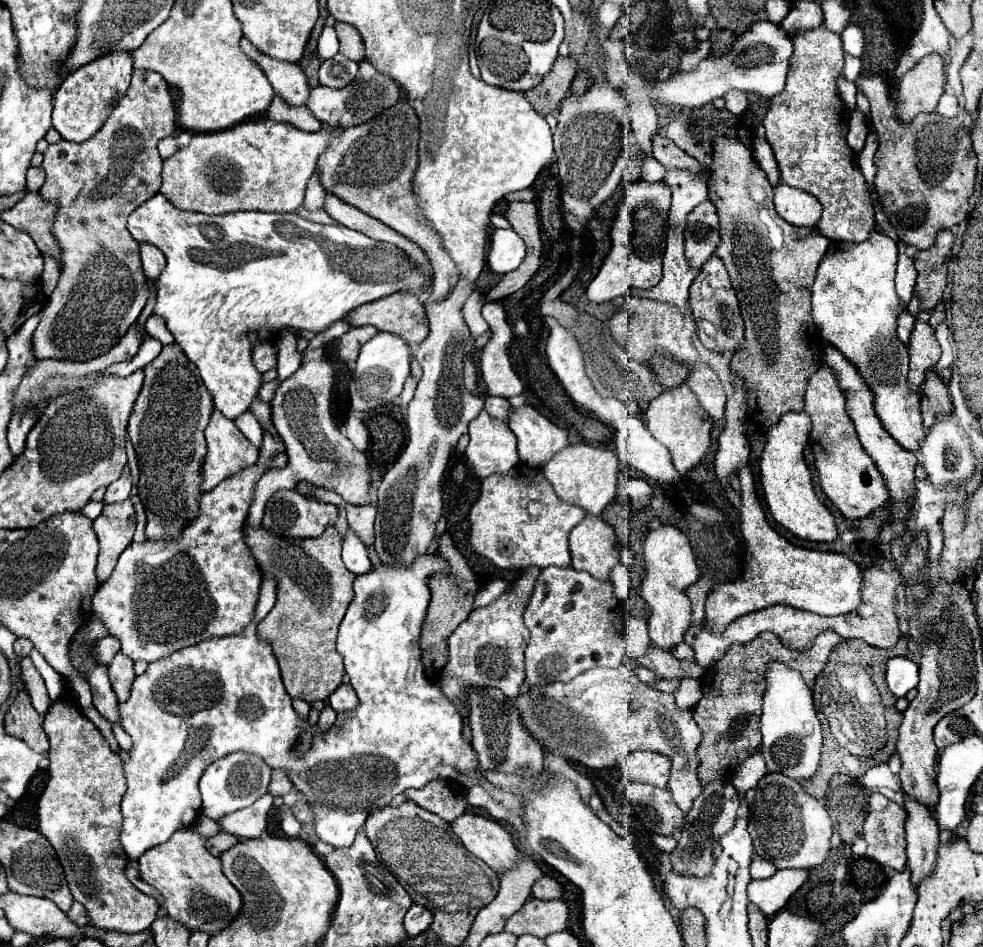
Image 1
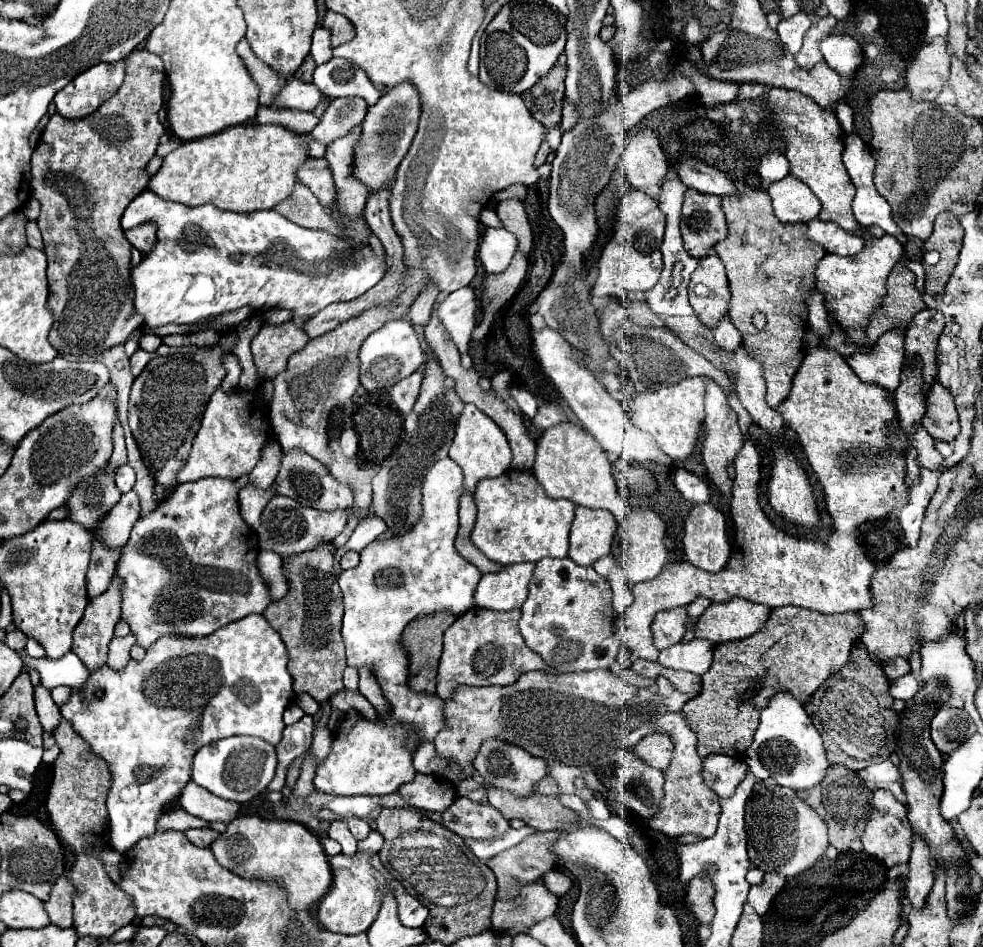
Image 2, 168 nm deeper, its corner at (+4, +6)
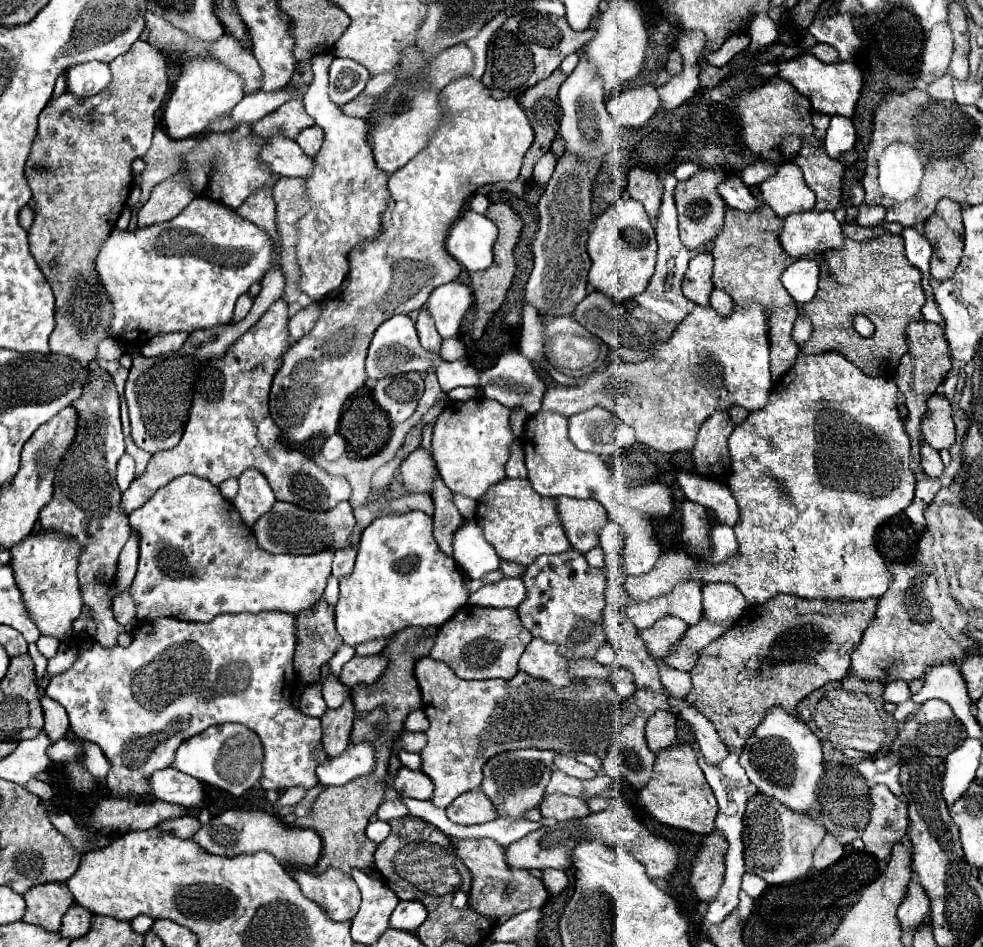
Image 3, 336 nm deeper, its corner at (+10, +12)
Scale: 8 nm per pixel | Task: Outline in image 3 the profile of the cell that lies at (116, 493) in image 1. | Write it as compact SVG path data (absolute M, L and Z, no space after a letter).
M124 454L118 462L118 476L116 476L116 482L120 486L120 490L128 490L130 482L136 478L134 474L134 458L130 454Z

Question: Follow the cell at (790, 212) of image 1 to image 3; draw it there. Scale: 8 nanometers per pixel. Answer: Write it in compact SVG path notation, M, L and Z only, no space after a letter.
M786 162L778 166L776 174L760 184L762 200L776 212L776 216L784 218L792 212L812 210L816 204L814 192L806 186L800 168L794 162Z

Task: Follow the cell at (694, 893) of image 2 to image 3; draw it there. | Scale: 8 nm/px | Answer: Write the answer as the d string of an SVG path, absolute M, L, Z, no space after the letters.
M712 832L704 838L704 846L696 856L692 866L690 884L700 900L710 902L716 898L722 882L724 882L724 852L728 844L720 832Z

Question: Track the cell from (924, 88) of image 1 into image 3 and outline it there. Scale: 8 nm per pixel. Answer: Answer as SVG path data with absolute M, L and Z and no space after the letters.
M940 22L930 30L930 36L926 40L920 78L926 84L930 84L934 80L938 80L942 74L946 74L952 52L954 52L952 30L950 30L948 22Z

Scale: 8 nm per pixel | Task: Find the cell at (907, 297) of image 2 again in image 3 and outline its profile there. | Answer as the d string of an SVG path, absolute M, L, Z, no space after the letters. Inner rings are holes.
M886 232L868 242L846 238L844 246L822 254L818 292L802 306L812 322L812 336L800 346L802 354L840 352L868 376L894 378L900 358L908 352L908 322L924 320L920 310L926 298L920 280L922 272L908 264L908 258L904 256L902 236ZM854 314L864 314L872 320L876 328L872 336L864 338L852 328Z

